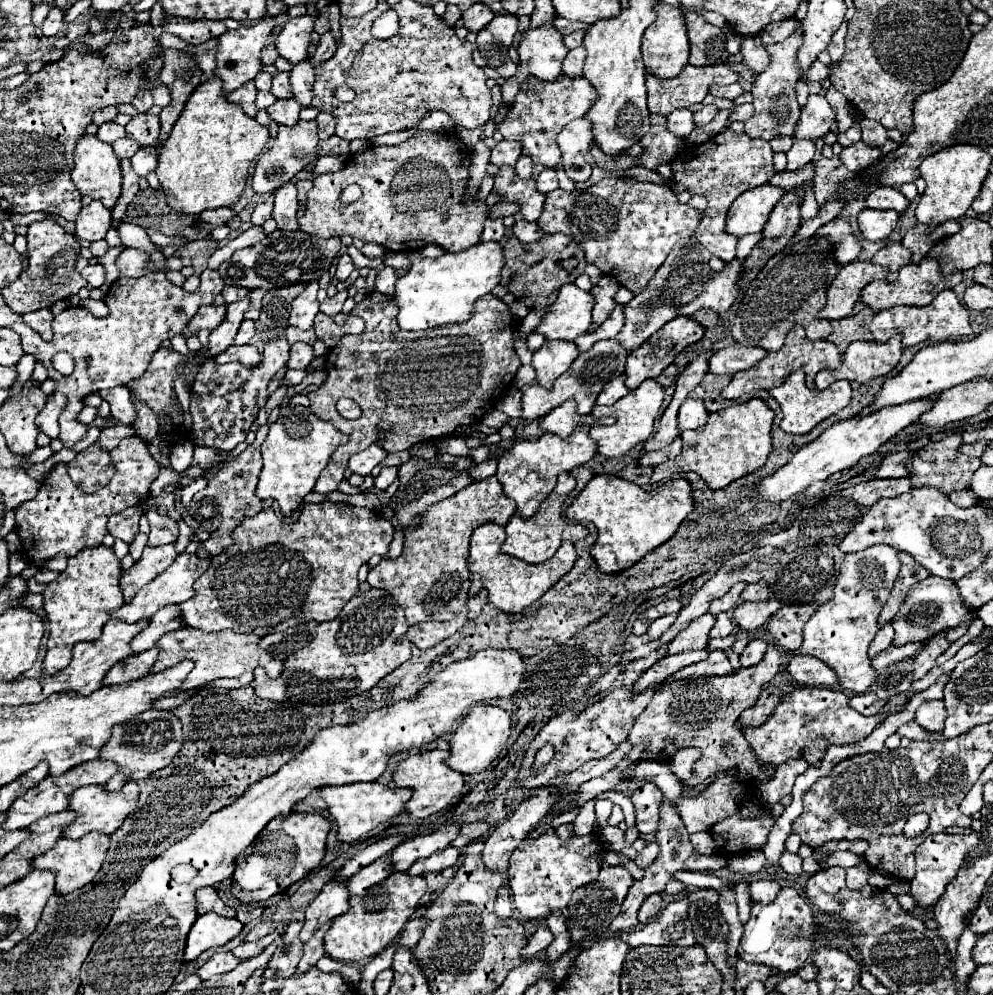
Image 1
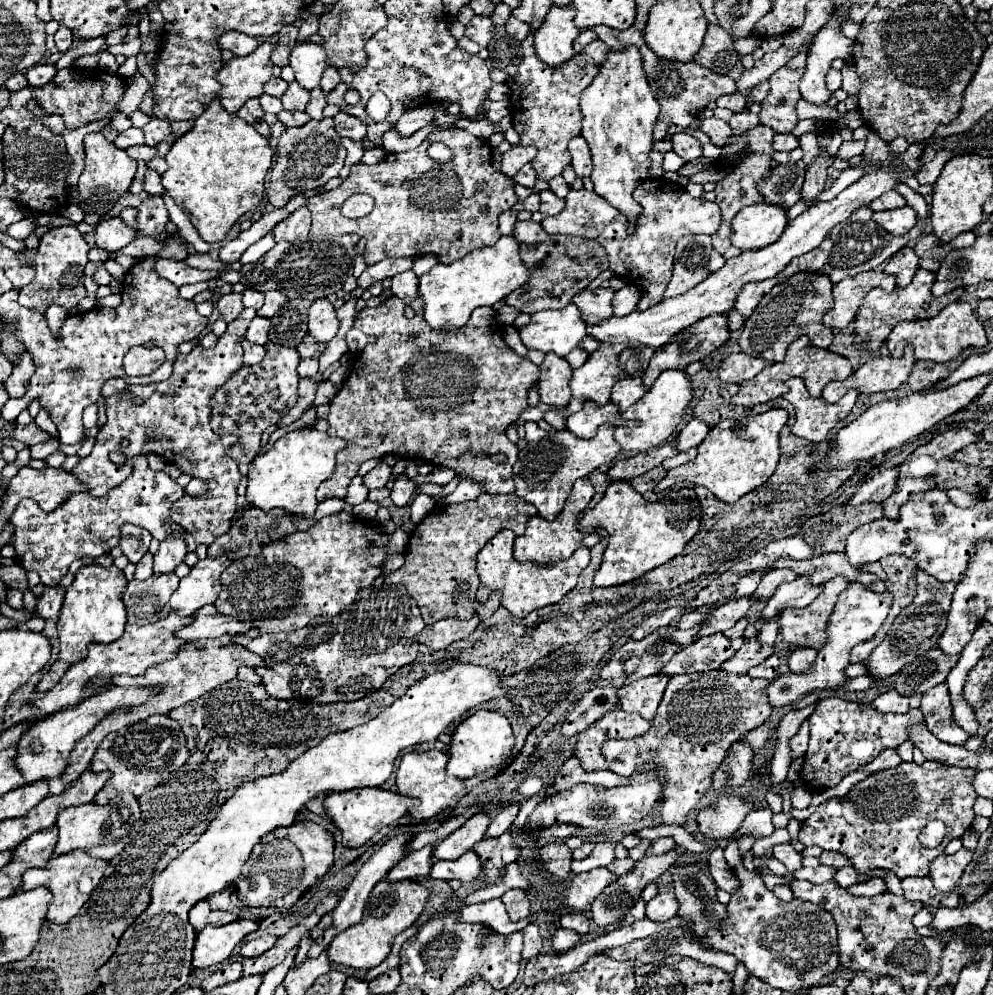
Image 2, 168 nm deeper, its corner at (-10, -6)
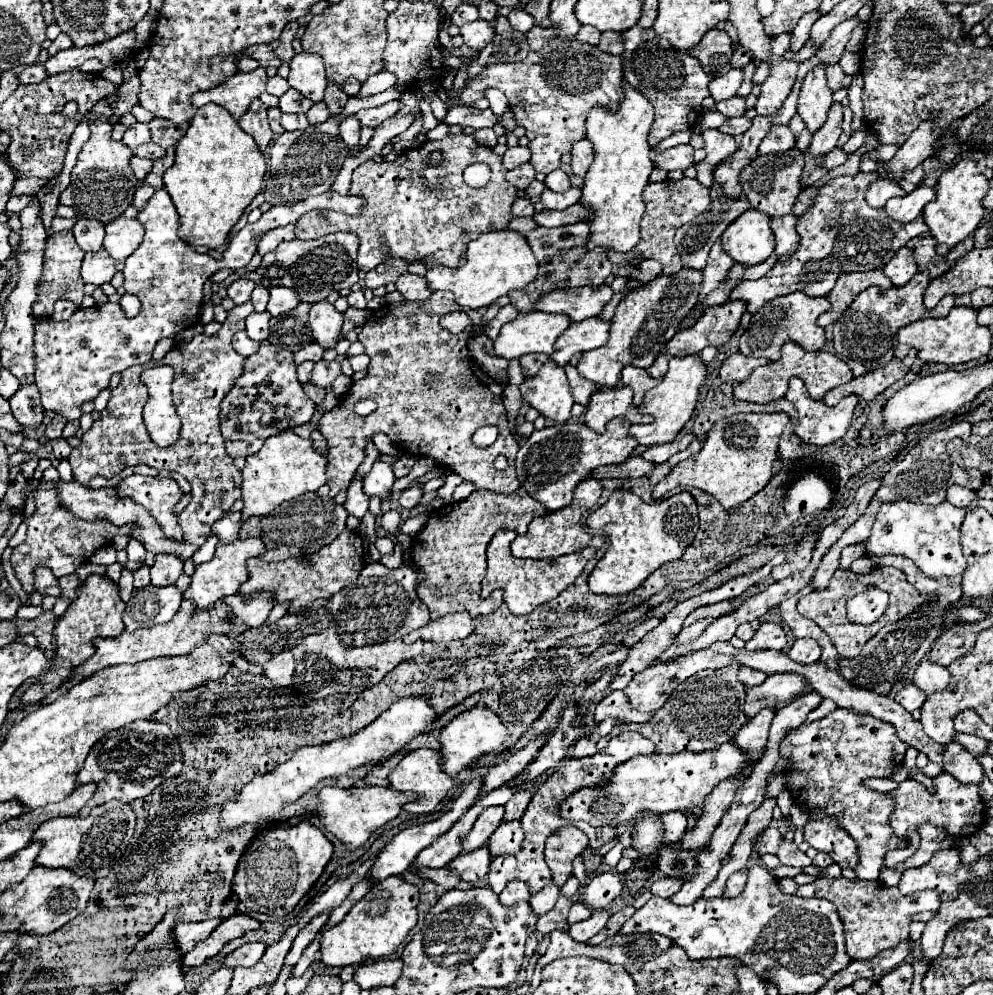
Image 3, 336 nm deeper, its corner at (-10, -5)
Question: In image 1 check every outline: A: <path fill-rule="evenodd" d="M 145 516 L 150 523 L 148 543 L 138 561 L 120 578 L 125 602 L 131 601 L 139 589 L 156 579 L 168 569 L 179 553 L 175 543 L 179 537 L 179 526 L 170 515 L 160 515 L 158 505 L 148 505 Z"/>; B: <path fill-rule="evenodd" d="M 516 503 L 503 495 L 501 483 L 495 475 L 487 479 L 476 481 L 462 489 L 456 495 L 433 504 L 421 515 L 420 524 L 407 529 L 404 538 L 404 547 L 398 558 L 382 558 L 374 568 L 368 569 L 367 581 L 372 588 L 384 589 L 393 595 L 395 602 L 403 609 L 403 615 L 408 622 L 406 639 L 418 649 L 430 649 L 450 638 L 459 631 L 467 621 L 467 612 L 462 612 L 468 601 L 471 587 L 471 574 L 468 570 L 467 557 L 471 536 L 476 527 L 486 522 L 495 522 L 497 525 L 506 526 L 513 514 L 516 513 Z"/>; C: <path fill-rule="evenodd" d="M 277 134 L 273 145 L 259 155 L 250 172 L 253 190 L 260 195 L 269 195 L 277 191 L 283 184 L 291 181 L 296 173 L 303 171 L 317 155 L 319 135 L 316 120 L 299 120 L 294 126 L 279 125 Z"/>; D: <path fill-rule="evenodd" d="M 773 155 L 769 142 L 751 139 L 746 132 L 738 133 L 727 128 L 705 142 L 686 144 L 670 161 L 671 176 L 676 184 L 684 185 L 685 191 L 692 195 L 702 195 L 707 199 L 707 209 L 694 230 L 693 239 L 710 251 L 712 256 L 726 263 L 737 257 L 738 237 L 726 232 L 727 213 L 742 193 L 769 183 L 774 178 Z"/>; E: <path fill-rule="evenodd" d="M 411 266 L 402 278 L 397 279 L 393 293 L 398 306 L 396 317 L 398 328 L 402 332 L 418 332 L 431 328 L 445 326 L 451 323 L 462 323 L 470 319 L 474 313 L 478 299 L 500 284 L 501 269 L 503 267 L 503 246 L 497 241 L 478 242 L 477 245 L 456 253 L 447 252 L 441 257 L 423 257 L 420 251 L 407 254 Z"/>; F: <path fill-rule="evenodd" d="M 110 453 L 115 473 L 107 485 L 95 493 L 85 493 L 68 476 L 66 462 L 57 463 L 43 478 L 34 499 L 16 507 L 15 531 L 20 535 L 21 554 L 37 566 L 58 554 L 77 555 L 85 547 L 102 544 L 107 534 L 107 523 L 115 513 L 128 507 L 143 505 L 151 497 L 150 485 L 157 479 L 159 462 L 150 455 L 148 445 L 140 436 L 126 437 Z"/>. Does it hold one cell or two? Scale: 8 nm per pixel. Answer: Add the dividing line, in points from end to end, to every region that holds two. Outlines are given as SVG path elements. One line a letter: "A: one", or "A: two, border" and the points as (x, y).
A: two, border (146, 544), (151, 546), (167, 543), (174, 544)
B: two, border (461, 612), (447, 620), (429, 620), (409, 626)
C: one
D: one
E: one
F: one

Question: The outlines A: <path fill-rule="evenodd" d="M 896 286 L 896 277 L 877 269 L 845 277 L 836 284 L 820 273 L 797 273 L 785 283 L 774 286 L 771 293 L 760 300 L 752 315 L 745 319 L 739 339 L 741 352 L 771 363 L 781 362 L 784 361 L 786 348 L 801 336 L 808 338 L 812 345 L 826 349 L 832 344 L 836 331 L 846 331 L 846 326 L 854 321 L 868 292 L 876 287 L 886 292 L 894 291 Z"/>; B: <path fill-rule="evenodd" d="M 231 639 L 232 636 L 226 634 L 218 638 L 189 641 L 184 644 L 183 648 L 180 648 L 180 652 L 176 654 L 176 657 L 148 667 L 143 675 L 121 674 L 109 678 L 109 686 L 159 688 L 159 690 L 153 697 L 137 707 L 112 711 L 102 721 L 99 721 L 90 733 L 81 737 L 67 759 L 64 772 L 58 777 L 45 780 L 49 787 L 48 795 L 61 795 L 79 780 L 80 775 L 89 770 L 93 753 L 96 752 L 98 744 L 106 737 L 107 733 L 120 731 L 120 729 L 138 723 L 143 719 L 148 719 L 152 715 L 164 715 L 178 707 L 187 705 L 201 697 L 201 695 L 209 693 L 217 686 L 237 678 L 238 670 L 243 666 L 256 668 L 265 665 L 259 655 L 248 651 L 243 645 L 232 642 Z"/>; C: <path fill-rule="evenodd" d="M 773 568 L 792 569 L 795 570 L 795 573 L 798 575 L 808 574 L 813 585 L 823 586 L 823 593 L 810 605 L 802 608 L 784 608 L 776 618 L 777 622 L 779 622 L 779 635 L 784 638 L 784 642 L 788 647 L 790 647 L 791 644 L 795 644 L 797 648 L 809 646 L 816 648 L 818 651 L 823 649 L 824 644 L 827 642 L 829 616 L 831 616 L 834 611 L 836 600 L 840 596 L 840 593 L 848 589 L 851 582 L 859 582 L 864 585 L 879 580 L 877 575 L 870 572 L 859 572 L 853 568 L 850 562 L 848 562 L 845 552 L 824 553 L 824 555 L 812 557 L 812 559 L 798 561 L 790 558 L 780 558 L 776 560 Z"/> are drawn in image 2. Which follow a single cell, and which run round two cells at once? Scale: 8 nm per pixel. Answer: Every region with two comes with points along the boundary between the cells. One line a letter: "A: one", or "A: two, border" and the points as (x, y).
A: two, border (833, 284), (831, 288), (833, 304), (821, 319), (821, 322), (835, 331)
B: one
C: two, border (851, 581), (846, 576), (838, 574), (832, 576), (823, 586)

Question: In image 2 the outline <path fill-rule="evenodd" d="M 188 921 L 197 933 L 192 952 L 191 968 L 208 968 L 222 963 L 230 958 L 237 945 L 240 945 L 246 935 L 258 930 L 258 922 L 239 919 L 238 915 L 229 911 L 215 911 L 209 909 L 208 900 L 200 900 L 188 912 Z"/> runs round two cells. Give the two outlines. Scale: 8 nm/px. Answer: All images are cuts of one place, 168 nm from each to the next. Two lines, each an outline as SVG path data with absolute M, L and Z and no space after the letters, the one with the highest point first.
M200 900L188 912L188 921L196 933L204 930L207 925L221 927L238 920L238 915L229 911L209 909L208 900Z
M239 919L216 927L207 925L196 934L191 968L208 968L230 958L246 935L258 930L258 922Z

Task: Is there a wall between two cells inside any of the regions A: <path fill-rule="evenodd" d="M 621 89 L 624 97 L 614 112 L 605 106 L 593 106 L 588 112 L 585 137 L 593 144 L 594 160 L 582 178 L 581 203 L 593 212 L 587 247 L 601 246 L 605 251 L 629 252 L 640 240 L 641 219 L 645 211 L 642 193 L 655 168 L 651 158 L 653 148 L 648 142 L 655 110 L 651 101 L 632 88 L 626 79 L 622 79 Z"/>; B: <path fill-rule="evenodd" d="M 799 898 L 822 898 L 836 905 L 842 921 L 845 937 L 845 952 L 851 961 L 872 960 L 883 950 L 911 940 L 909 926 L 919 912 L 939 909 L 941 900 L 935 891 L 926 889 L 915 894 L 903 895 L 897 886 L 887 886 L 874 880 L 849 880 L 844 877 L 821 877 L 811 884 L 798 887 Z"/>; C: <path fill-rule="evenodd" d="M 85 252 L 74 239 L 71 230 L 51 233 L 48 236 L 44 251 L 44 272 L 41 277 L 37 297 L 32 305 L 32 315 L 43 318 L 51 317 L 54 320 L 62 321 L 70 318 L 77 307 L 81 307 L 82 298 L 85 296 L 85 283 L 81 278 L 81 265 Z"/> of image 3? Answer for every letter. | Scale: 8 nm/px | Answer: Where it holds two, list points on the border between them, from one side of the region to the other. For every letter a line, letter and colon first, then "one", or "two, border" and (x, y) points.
A: one
B: one
C: two, border (77, 306), (68, 300), (58, 300), (52, 306), (51, 317)

